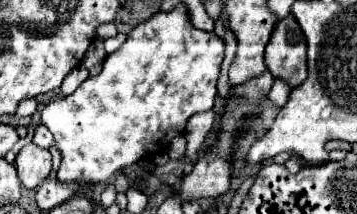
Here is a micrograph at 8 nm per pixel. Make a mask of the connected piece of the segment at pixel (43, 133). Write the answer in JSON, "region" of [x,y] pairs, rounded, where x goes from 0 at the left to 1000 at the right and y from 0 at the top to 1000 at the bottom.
{"region":[[[120,579],[104,589],[98,626],[92,626],[92,664],[115,692],[143,692],[148,682],[148,626],[137,617],[137,598],[126,598]]]}

